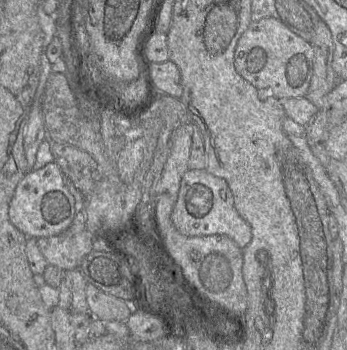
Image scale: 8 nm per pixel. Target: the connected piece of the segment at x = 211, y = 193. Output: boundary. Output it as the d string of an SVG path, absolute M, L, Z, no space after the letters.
M187 170L185 172L180 182L171 220L175 228L183 235L225 235L231 238L240 249L244 249L252 238L249 224L234 207L233 196L226 181L211 175L206 170Z

